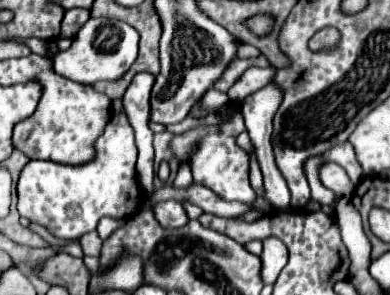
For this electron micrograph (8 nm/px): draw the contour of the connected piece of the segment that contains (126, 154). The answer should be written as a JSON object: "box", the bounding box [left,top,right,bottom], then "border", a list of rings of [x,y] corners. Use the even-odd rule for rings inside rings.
{"box":[18,111,146,241],"border":[[[114,111],[104,133],[94,141],[94,157],[82,165],[60,165],[54,161],[28,161],[18,179],[18,211],[30,223],[46,227],[54,237],[76,241],[96,229],[102,217],[118,221],[134,217],[146,201],[136,171],[134,129],[126,113]]]}

